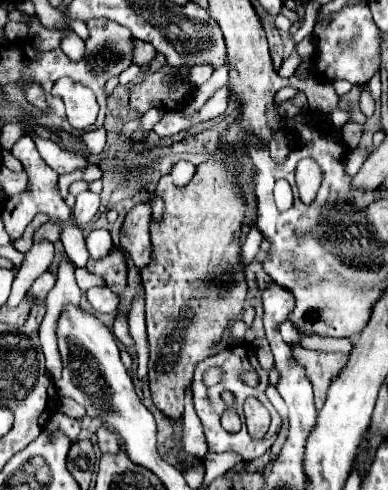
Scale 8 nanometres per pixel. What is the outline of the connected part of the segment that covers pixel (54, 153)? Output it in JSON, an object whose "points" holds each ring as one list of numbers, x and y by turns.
{"points":[[31,134,31,138,35,140,37,150,41,152,41,158,43,158,57,174,69,174,69,172,73,172,75,168,81,168,81,166,85,164,85,158,61,150,61,148,59,148,55,142,51,142,51,140,43,140,43,138,35,136,35,134]]}

